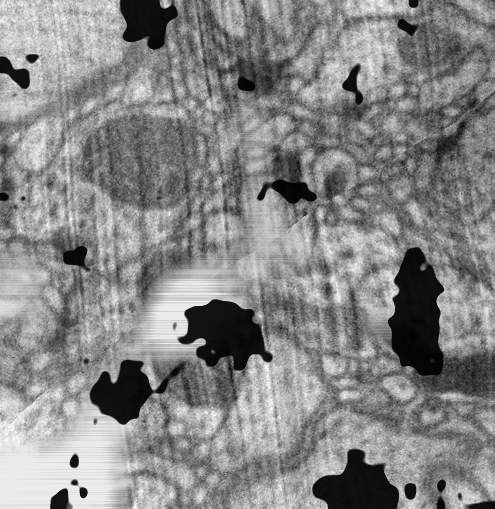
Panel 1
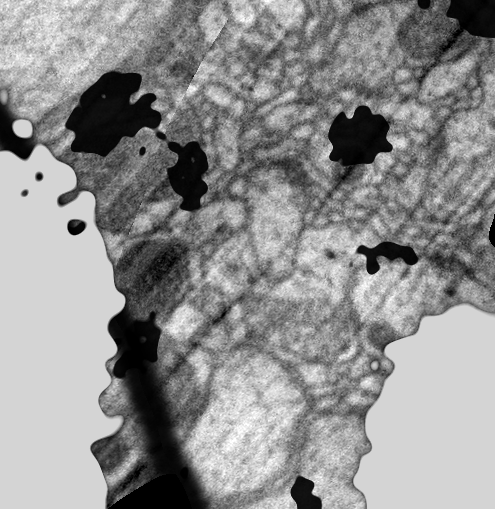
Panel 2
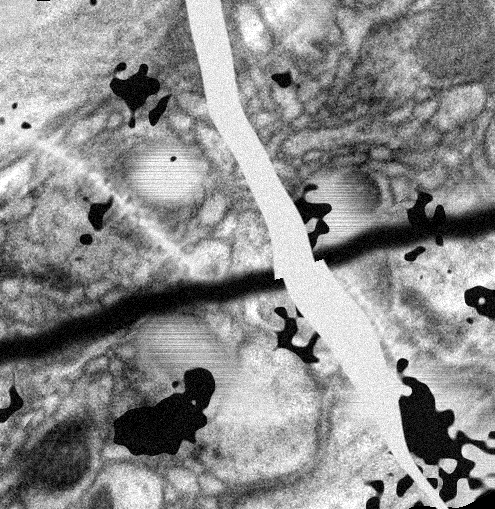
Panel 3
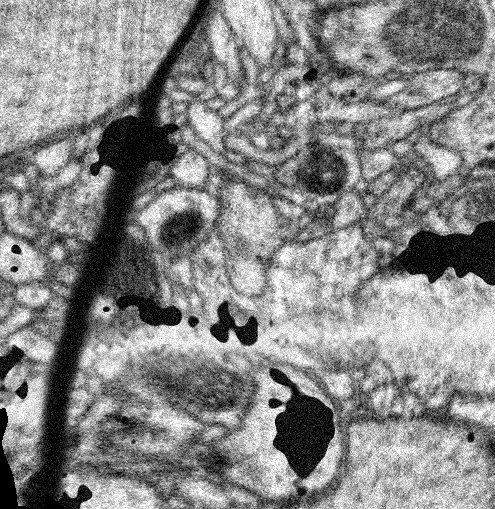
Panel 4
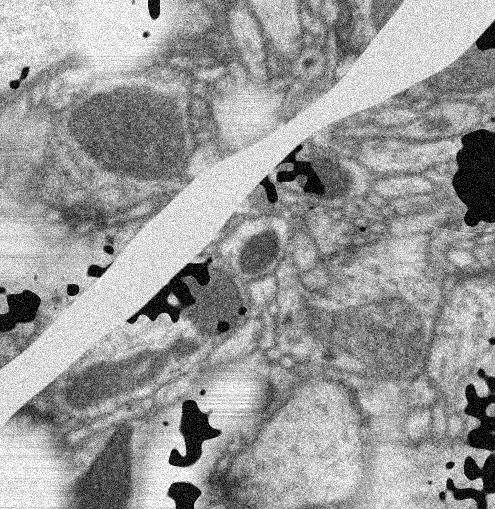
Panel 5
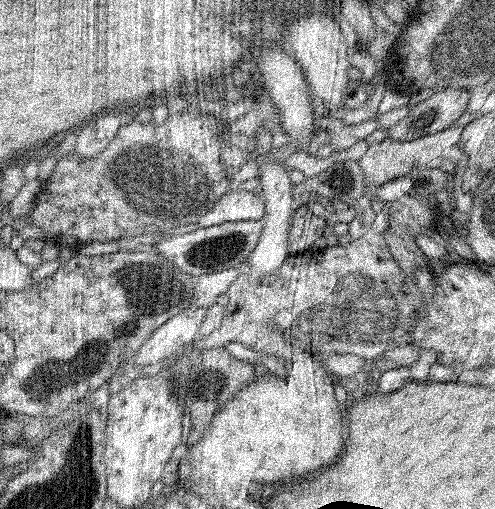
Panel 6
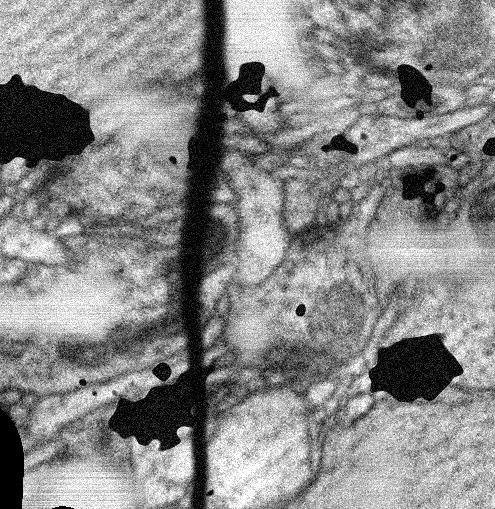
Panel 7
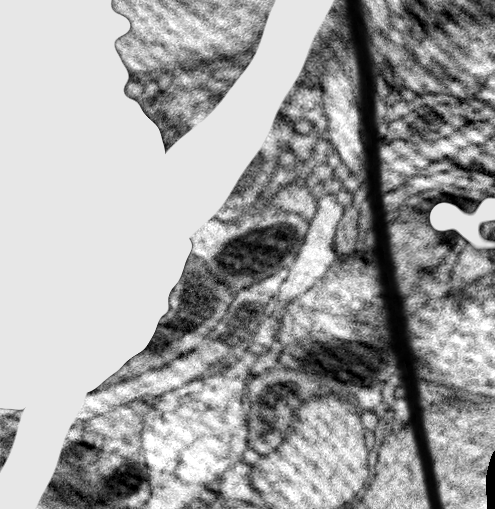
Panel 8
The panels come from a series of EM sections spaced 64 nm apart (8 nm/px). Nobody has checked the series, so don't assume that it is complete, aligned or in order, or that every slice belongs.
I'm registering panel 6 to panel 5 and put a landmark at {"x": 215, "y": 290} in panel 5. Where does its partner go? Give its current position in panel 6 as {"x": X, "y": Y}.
{"x": 159, "y": 278}

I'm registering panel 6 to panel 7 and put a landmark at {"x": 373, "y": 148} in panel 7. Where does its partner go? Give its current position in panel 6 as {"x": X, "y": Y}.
{"x": 374, "y": 180}

